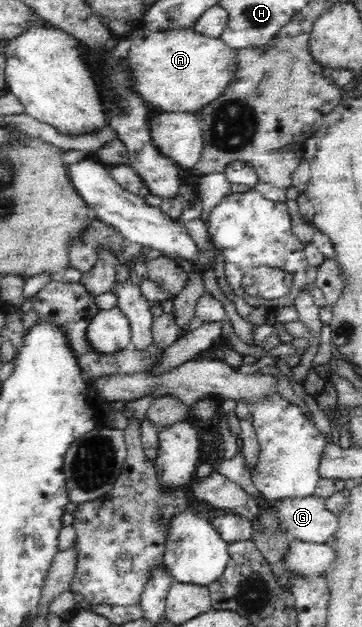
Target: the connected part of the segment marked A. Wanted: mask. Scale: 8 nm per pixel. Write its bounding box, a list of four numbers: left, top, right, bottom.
[128,24,237,113]

